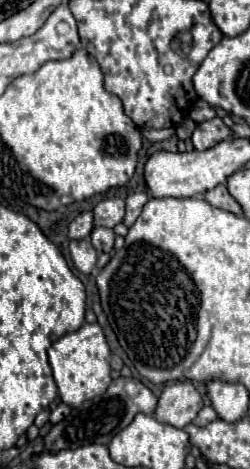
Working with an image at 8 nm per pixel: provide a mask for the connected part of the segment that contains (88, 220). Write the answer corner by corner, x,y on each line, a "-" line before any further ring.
92,211
80,213
76,219
70,221
68,225
68,239
86,239
92,231

